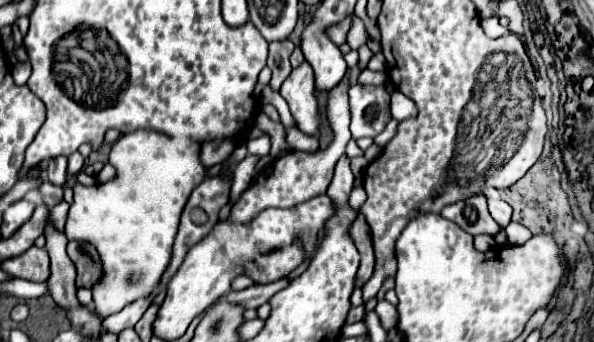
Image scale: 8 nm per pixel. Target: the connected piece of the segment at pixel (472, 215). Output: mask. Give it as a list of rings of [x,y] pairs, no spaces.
[[[474,195],[474,197],[468,197],[466,201],[456,201],[454,205],[448,205],[446,209],[442,209],[440,215],[454,221],[470,235],[486,233],[496,237],[500,233],[500,225],[488,213],[484,195]]]

